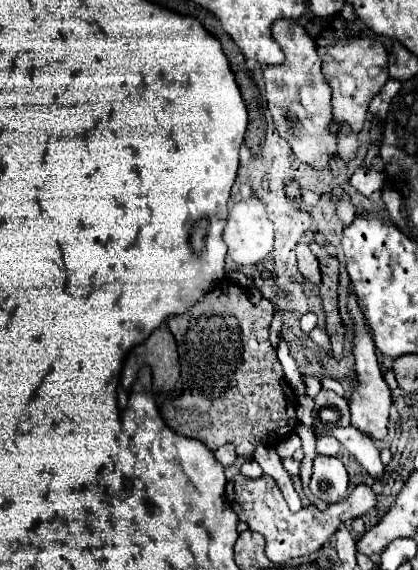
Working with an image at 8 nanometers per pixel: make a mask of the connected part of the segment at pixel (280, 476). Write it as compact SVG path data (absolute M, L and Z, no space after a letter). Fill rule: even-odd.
M259 446L259 448L257 448L257 452L253 452L253 458L259 462L259 466L263 468L263 472L265 472L265 474L269 474L271 478L275 478L275 482L277 482L279 490L283 492L283 496L285 496L285 500L287 500L289 508L291 508L293 512L297 512L299 508L303 508L301 498L297 496L297 492L295 492L295 488L293 488L291 476L287 474L287 470L285 470L285 468L283 468L283 464L281 464L279 454L277 454L273 448Z

